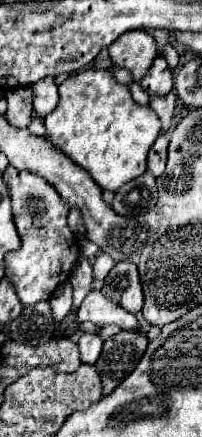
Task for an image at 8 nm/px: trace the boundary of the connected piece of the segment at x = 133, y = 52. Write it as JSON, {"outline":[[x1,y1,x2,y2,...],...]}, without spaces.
{"outline":[[127,31,109,45,109,57,113,65,127,69,133,81,141,81,157,57,155,39,145,31]]}

